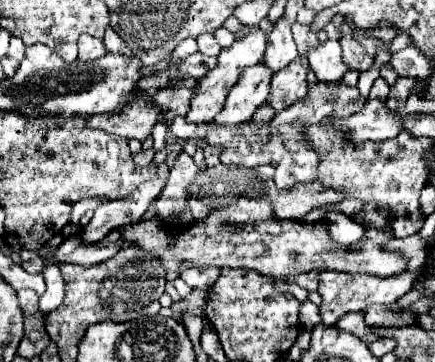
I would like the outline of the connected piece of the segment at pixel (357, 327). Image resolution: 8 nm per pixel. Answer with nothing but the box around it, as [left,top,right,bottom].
[335,312,377,342]

